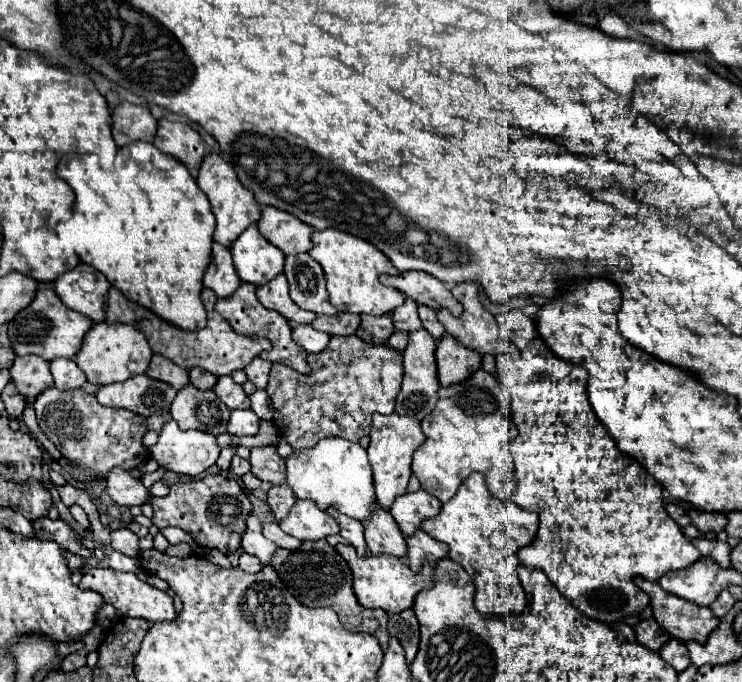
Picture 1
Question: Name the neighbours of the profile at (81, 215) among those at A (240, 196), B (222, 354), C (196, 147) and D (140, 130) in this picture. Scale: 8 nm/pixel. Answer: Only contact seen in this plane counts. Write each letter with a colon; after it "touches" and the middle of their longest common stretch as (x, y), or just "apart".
A: touches (210, 207)
B: touches (164, 319)
C: touches (175, 159)
D: touches (136, 141)

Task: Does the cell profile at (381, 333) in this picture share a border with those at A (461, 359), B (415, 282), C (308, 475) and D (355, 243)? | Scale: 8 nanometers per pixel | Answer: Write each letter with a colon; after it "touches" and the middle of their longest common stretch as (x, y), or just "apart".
A: apart
B: apart
C: apart
D: touches (376, 315)

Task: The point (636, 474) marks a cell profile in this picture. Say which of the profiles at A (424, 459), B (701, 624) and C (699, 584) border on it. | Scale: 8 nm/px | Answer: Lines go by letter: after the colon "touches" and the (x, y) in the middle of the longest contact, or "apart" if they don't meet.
A: touches (511, 452)
B: touches (641, 588)
C: touches (678, 569)

